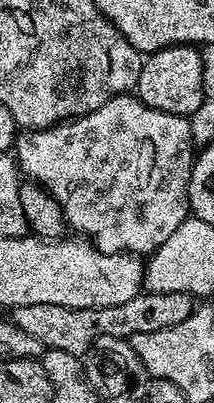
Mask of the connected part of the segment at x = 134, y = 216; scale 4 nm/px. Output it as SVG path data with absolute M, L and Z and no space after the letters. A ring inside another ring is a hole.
M137 95L117 96L86 116L52 128L26 130L16 140L16 163L23 177L46 188L62 208L67 225L100 252L155 252L183 224L190 212L186 187L196 145L187 117L152 110Z

